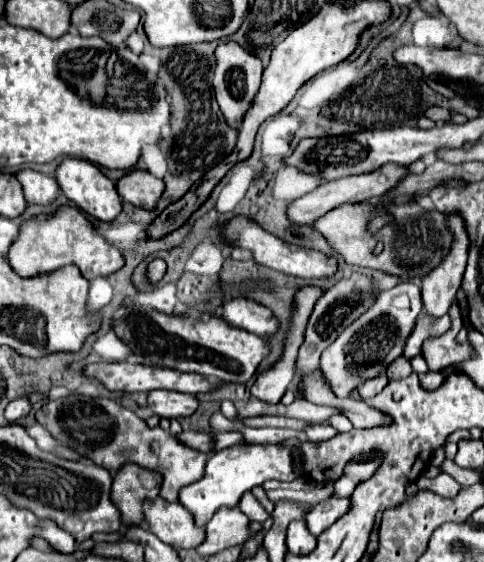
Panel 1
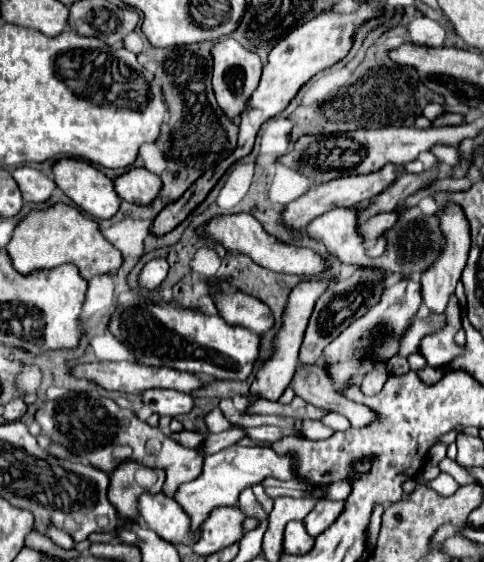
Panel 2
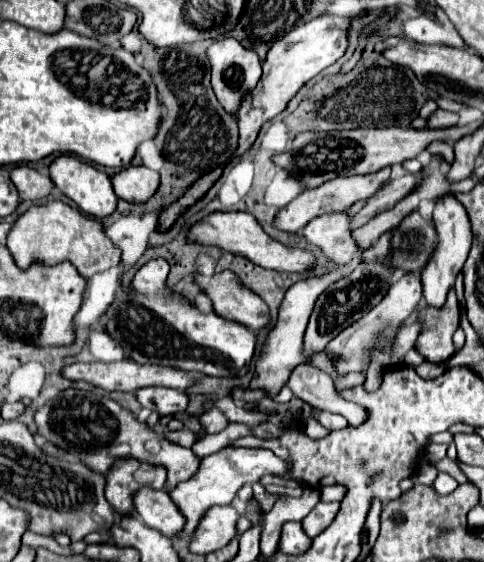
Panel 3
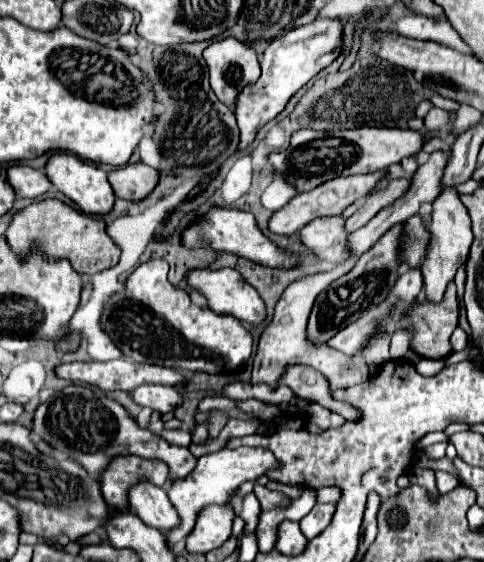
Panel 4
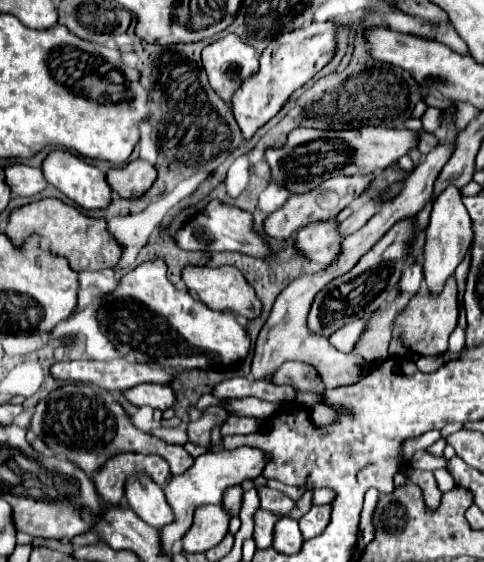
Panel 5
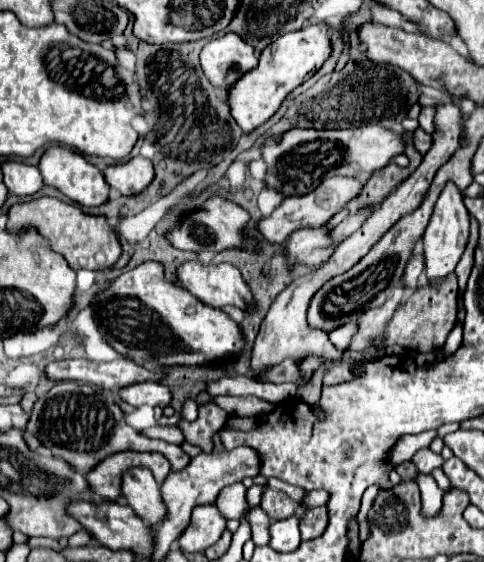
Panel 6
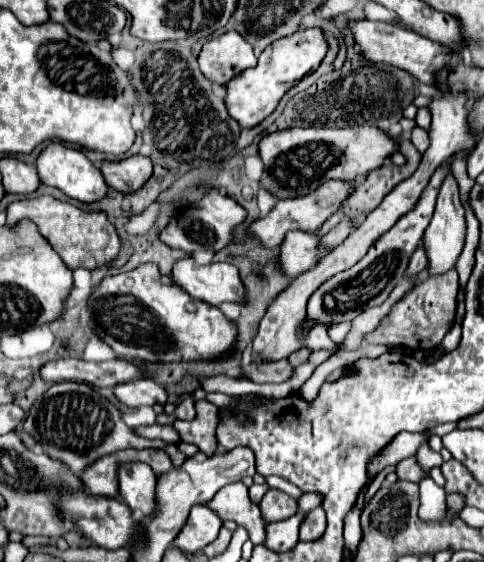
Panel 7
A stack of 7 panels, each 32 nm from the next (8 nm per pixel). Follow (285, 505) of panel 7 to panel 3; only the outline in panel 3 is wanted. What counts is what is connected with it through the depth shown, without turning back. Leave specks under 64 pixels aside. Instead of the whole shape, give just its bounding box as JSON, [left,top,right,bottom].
[254,484,278,512]

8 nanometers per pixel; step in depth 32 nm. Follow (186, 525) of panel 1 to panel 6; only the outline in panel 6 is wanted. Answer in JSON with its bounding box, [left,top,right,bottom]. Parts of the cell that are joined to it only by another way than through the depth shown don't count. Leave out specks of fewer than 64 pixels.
[122,468,168,524]

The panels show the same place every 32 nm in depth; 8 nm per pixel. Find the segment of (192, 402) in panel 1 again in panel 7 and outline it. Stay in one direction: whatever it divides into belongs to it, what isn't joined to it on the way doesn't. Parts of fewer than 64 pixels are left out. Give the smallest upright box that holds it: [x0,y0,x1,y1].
[114,380,168,408]

